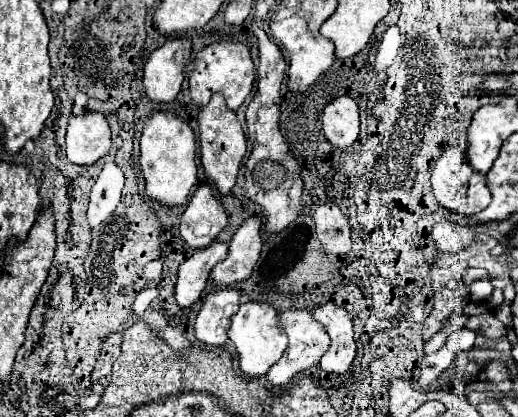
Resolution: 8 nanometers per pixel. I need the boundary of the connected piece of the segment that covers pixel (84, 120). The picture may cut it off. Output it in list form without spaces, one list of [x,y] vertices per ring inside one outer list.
[[[98,112],[70,116],[66,132],[66,158],[72,164],[90,166],[110,150],[110,126]]]

